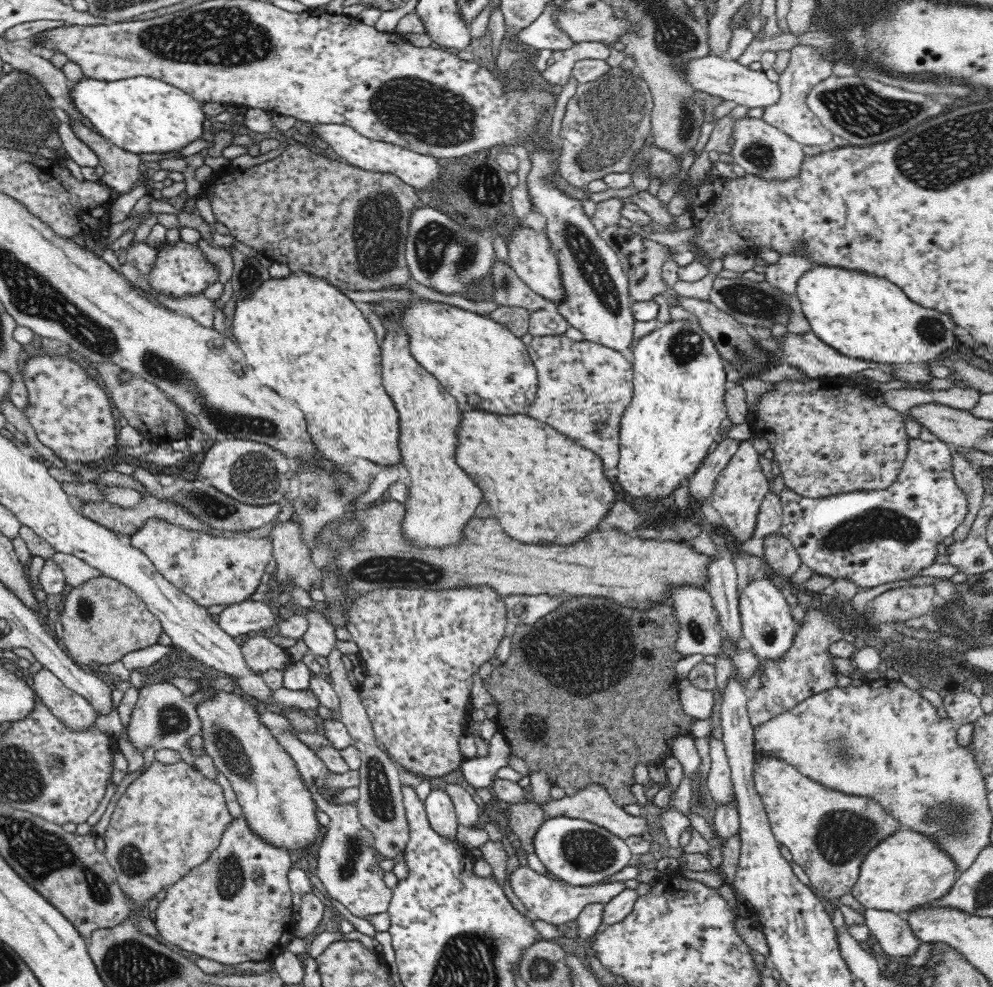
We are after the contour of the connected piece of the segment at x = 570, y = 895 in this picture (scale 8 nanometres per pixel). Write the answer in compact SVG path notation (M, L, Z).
M521 864L514 868L509 874L506 873L505 876L514 894L516 894L529 910L529 915L554 926L576 921L582 913L582 909L586 908L586 906L590 906L590 904L602 904L606 906L609 900L612 900L627 888L624 881L615 880L602 881L585 887L575 887L568 883L555 881L544 874L530 869L528 865Z

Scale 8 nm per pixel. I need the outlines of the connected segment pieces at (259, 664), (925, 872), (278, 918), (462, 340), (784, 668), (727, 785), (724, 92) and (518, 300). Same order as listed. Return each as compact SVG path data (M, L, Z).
M263 633L243 639L241 651L252 670L260 670L260 672L266 672L270 668L284 670L289 664L285 649L273 644L269 637L270 633Z
M902 828L886 836L874 848L870 848L870 852L866 852L860 864L858 880L850 892L864 909L890 910L905 916L916 907L926 906L932 900L942 898L952 888L954 880L958 877L957 873L954 861L930 837Z
M241 810L240 816L232 817L230 824L226 826L226 830L222 832L220 844L218 844L218 848L213 850L210 856L208 856L208 860L202 862L202 864L198 864L198 866L192 868L190 872L186 872L185 876L182 876L178 882L169 886L161 894L158 908L154 911L154 914L156 914L156 920L154 922L159 931L159 935L162 936L164 941L179 947L181 950L197 954L204 958L210 958L210 960L216 960L216 962L220 962L221 965L234 966L248 961L274 960L276 956L287 950L288 943L293 940L293 935L297 928L298 920L297 917L293 915L292 889L289 887L290 881L287 877L291 866L292 864L290 863L290 856L288 855L287 849L278 848L275 844L270 844L263 838L260 838L250 828L245 814Z
M412 299L412 304L404 312L402 316L403 330L408 333L410 339L410 350L412 356L428 371L432 376L435 376L442 386L459 402L459 407L462 411L470 409L478 409L481 411L491 412L498 415L513 415L526 414L529 406L533 404L538 390L538 373L534 366L533 360L527 351L525 342L518 338L510 329L507 329L503 324L492 320L488 315L479 315L456 306L443 304L440 302L432 303L419 299Z
M820 607L819 610L821 611L815 613L812 608L806 609L806 614L799 621L794 640L790 644L788 652L782 658L774 660L761 659L760 686L756 686L756 689L748 692L747 713L753 726L758 726L758 724L782 714L782 712L788 712L788 710L794 708L800 702L804 702L806 698L810 698L813 694L818 694L818 692L824 692L824 690L837 686L838 672L830 655L829 646L842 640L845 630L842 630L838 622L833 618L826 618L824 607Z
M706 734L711 758L711 769L707 778L708 792L715 802L716 808L722 805L736 805L733 782L731 781L731 766L729 765L725 746L722 740Z
M708 55L691 60L685 68L688 83L694 86L696 91L708 93L712 96L720 96L724 100L732 100L736 104L746 108L766 108L776 104L782 91L780 86L772 80L768 80L764 70L750 70L748 66L742 66L738 61L728 56Z
M494 260L491 266L491 277L495 286L493 301L497 305L519 306L534 312L538 308L552 304L526 286L509 264Z

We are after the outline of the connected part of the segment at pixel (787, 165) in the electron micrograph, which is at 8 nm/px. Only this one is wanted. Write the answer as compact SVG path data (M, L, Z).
M742 117L738 120L728 118L728 129L734 130L734 147L731 155L747 174L761 177L766 181L782 181L793 179L801 173L805 159L803 146L792 140L786 133L764 122L761 118Z

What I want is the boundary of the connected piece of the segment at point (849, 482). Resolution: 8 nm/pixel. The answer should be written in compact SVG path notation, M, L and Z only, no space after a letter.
M822 377L820 379L810 379L808 381L783 381L775 384L775 389L771 393L766 393L757 404L754 412L750 412L748 422L753 430L753 435L765 437L771 442L771 449L774 451L774 459L780 466L782 478L787 488L794 490L802 497L821 498L824 496L836 495L842 492L853 492L856 490L875 490L889 488L894 480L897 479L898 473L901 472L904 460L906 459L909 437L906 434L903 413L890 408L883 399L883 393L862 385L854 383L849 378L841 377Z

